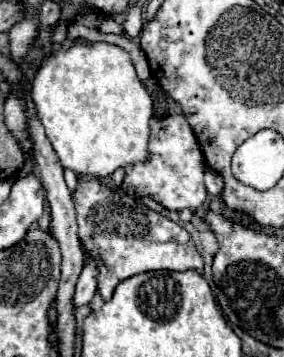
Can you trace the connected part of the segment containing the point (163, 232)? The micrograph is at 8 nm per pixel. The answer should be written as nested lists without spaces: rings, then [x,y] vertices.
[[[80,180],[78,190],[72,194],[78,218],[78,234],[88,258],[96,258],[108,268],[108,276],[98,276],[98,292],[108,302],[114,288],[136,274],[150,270],[204,270],[204,260],[198,254],[192,236],[176,222],[146,210],[132,196],[122,190],[114,192],[100,180]]]

